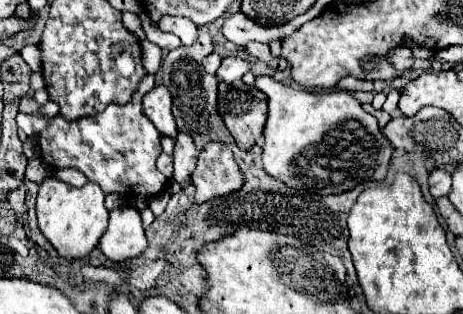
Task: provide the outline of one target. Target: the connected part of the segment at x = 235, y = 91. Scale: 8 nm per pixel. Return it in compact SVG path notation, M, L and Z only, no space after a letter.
M243 81L219 83L219 113L241 149L251 149L263 135L267 97Z

